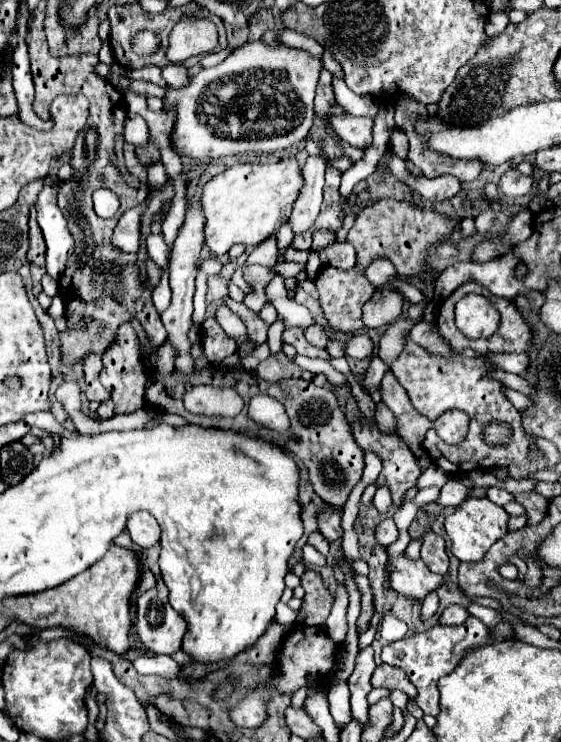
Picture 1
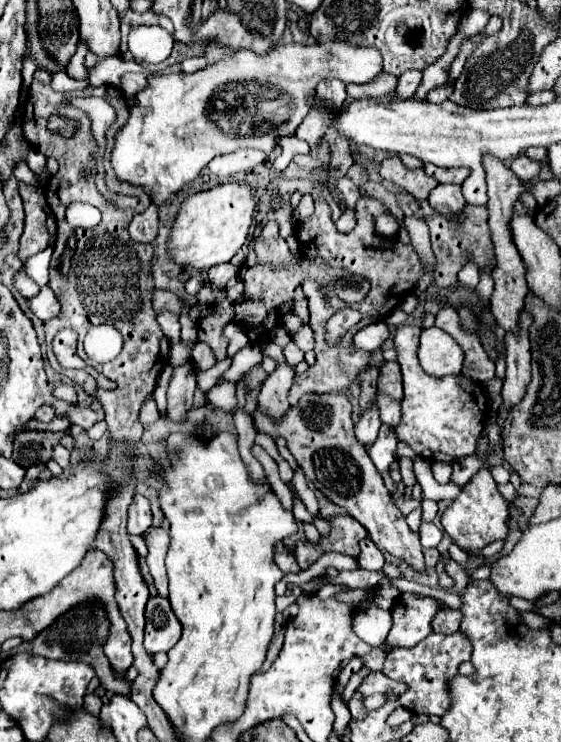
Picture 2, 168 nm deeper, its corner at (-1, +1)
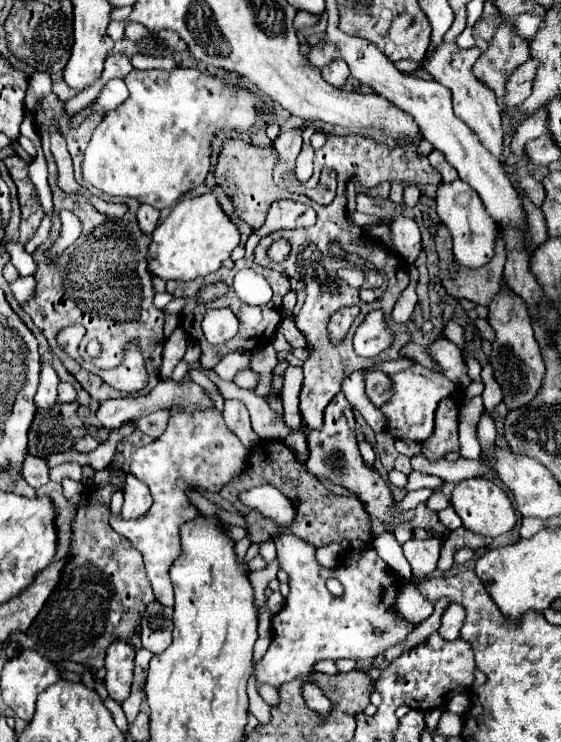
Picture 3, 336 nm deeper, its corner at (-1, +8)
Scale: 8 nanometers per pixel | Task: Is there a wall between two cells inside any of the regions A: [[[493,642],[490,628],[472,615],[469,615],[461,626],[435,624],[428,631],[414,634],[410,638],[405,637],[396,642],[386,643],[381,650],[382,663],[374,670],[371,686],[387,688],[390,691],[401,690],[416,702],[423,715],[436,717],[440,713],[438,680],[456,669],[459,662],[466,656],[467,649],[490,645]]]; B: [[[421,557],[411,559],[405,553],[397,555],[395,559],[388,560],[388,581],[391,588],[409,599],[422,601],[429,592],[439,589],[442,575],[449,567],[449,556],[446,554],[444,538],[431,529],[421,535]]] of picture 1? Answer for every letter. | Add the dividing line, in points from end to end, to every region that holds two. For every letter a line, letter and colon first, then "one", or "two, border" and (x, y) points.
A: two, border (382, 663), (399, 667), (405, 673), (416, 690), (412, 698)
B: two, border (421, 557), (427, 567), (441, 575)

